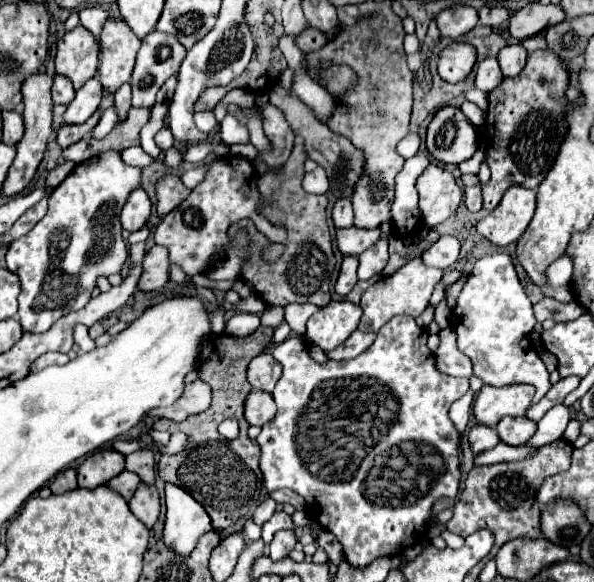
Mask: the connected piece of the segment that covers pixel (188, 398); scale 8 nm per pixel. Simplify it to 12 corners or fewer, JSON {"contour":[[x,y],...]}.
{"contour":[[203,380],[185,386],[181,400],[149,416],[183,422],[207,410],[211,388]]}

